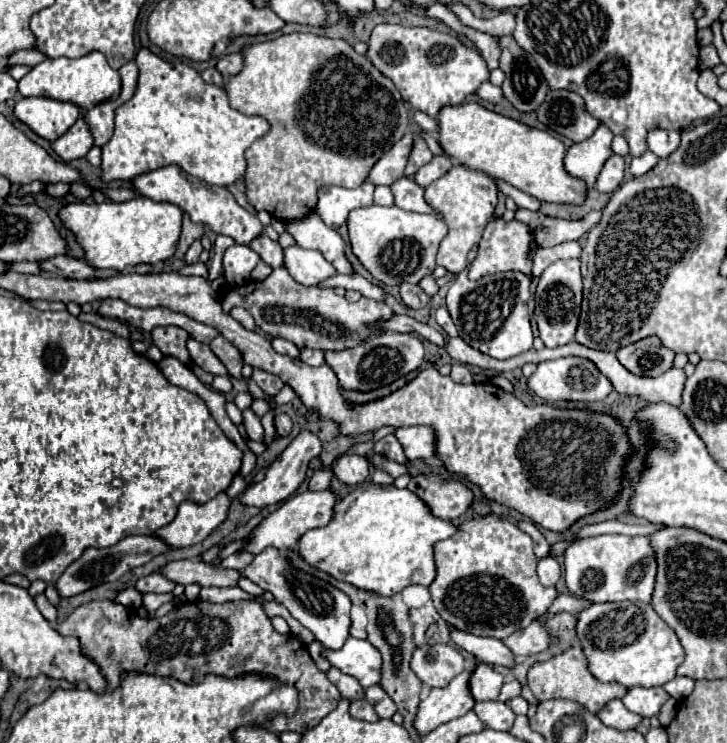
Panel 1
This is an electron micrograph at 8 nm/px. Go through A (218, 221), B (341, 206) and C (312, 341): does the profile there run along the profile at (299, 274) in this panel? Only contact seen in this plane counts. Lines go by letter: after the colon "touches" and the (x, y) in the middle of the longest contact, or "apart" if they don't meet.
A: apart
B: apart
C: touches (296, 280)

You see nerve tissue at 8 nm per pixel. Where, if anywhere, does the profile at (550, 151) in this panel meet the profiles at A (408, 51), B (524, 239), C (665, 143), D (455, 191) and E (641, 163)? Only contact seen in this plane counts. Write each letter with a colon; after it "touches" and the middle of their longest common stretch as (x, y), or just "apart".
A: touches (449, 105)
B: apart
C: apart
D: touches (474, 169)
E: apart

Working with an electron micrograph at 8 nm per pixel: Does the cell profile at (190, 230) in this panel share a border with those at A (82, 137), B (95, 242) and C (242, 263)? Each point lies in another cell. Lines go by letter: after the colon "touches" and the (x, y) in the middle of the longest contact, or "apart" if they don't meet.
A: apart
B: touches (178, 240)
C: apart

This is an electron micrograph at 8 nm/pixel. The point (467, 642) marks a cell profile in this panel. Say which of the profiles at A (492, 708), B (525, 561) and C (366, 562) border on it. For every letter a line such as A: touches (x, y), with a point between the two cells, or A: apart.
A: apart
B: touches (477, 635)
C: apart

